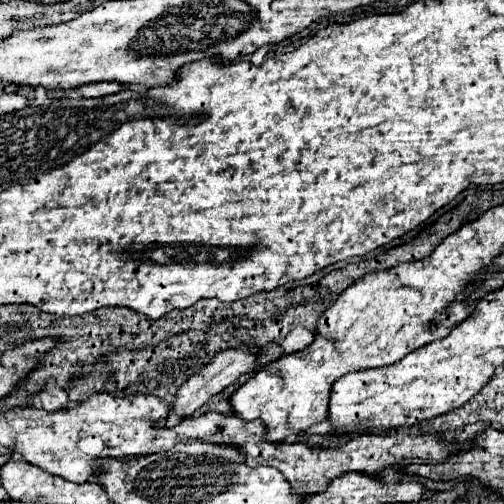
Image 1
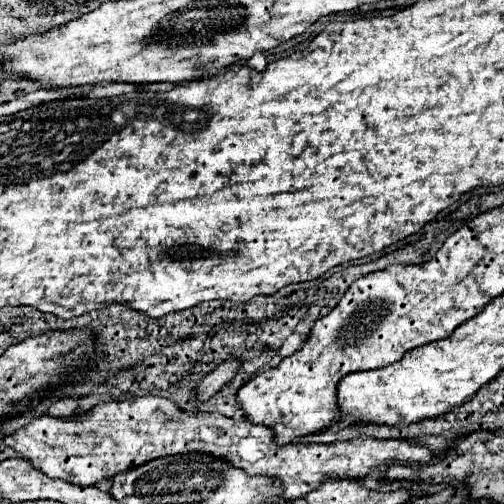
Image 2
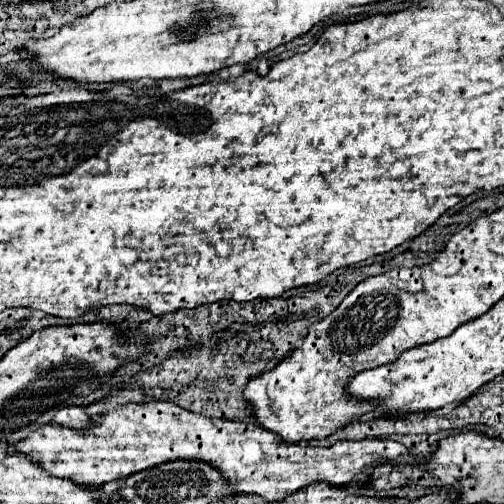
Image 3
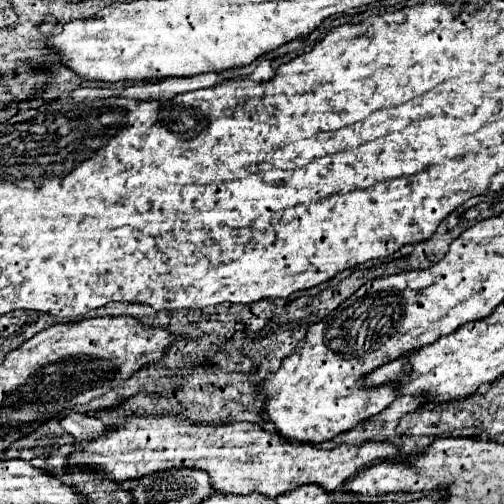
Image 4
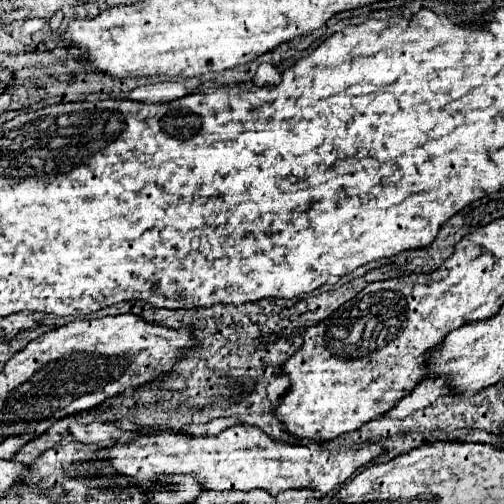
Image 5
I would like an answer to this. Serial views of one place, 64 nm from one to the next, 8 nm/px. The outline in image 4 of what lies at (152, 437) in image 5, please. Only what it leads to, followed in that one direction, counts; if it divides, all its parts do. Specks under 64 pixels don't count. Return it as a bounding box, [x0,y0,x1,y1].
[68,416,398,498]

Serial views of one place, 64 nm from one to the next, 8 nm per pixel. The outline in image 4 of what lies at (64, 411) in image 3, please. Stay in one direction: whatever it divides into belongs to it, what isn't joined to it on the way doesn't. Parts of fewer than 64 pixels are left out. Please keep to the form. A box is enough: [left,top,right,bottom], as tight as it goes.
[60,414,110,440]

